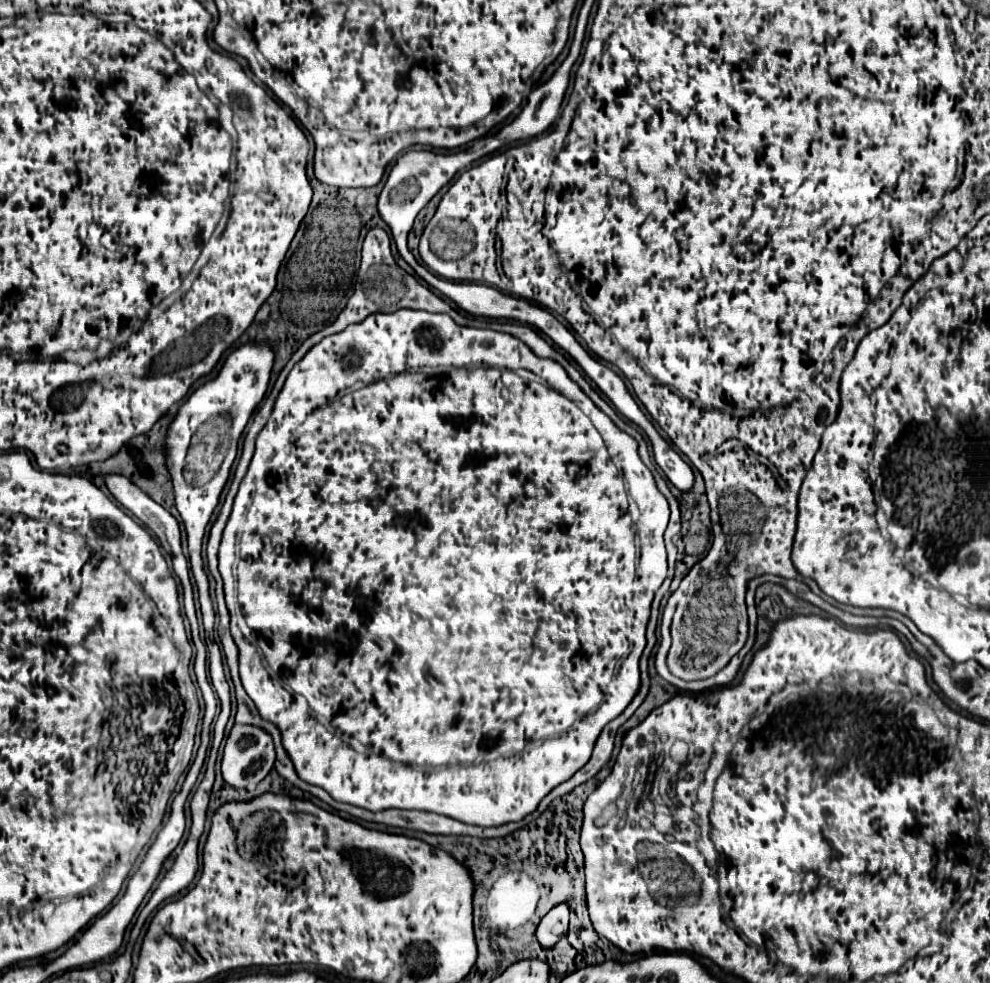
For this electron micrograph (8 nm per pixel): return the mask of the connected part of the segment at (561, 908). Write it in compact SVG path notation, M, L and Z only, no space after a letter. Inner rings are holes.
M569 903L555 905L537 927L537 941L543 947L553 947L569 929Z

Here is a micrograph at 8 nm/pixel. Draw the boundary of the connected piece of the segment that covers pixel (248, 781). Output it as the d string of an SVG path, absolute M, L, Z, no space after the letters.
M235 723L223 753L223 763L221 763L223 779L237 789L253 789L259 781L267 777L267 773L273 769L273 763L275 763L275 749L271 737L265 735L265 731L259 727Z

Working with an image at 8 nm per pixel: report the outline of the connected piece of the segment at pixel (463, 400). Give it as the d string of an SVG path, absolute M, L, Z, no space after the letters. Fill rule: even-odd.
M403 309L391 315L387 313L369 315L363 323L351 325L341 333L325 337L291 369L285 381L285 387L277 397L273 413L265 429L257 437L253 461L249 465L245 479L241 481L239 493L233 503L231 519L228 520L223 531L221 541L225 541L223 543L225 549L221 553L221 571L227 571L227 575L229 571L229 577L226 577L225 574L225 577L222 578L223 589L231 620L230 632L239 647L239 673L241 673L243 687L247 695L253 699L253 703L257 705L261 717L279 727L283 747L287 755L291 757L299 779L303 779L305 783L323 787L335 801L363 807L369 811L415 809L415 811L439 813L439 815L457 819L461 823L467 823L467 825L499 827L505 823L521 821L529 813L533 813L539 801L551 789L571 779L589 761L593 745L601 729L623 713L623 709L633 701L633 697L637 695L641 687L639 659L647 645L645 629L647 629L647 621L651 613L651 601L655 597L655 591L661 587L667 575L667 555L665 555L663 533L669 523L669 505L667 505L667 499L659 493L651 471L641 461L637 453L637 441L631 435L623 433L601 409L597 409L587 399L589 397L569 378L559 363L549 358L537 357L517 337L499 333L493 329L461 327L445 313L437 315L437 313L411 311L411 309ZM231 586L237 586L237 592L236 590L233 592ZM263 659L267 659L271 669L263 665Z

